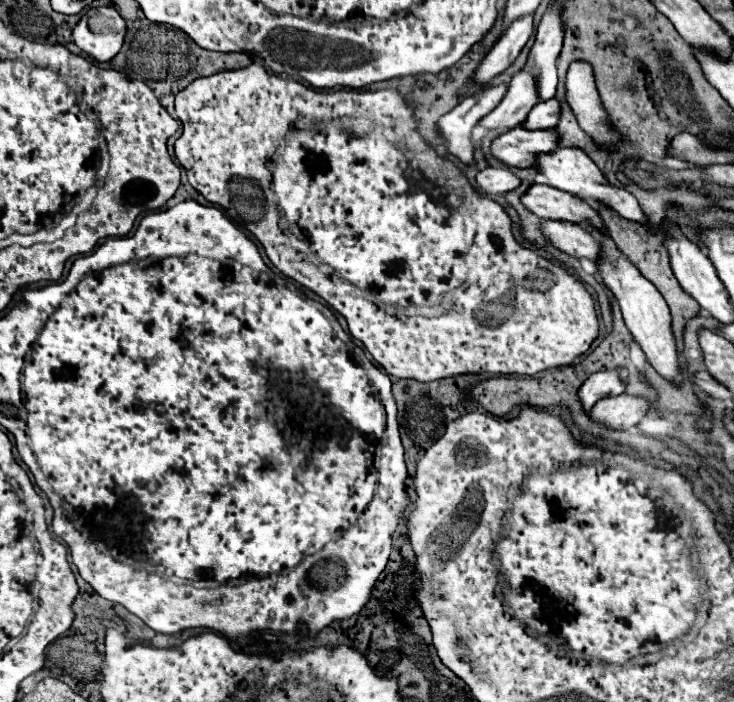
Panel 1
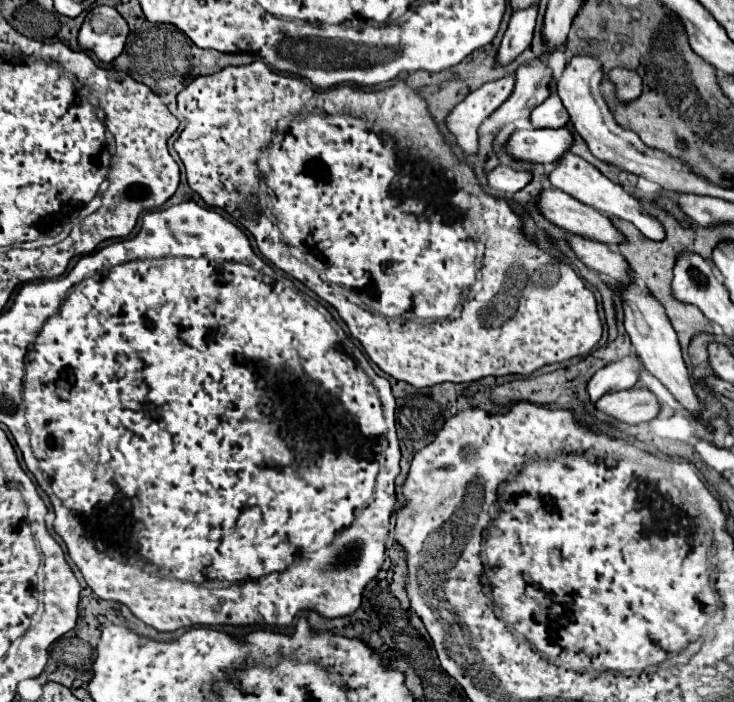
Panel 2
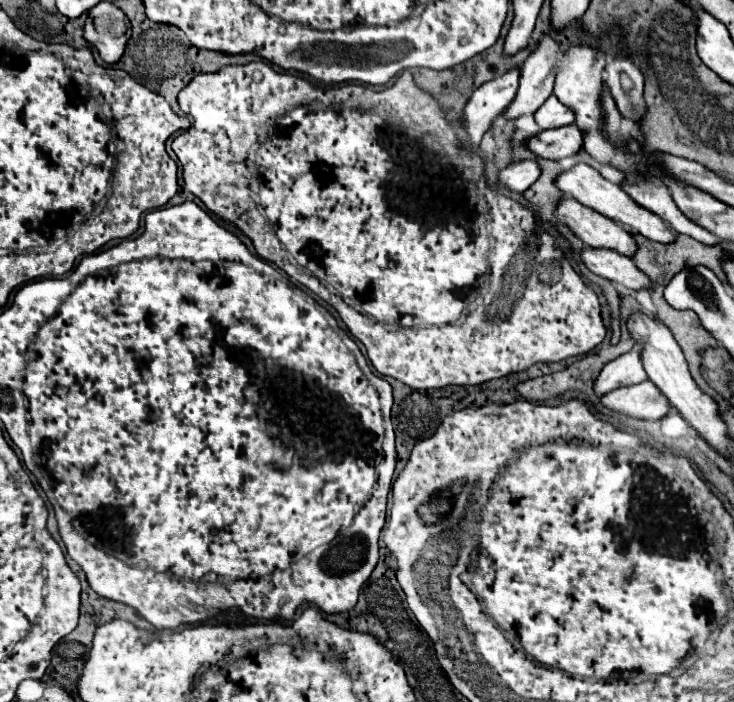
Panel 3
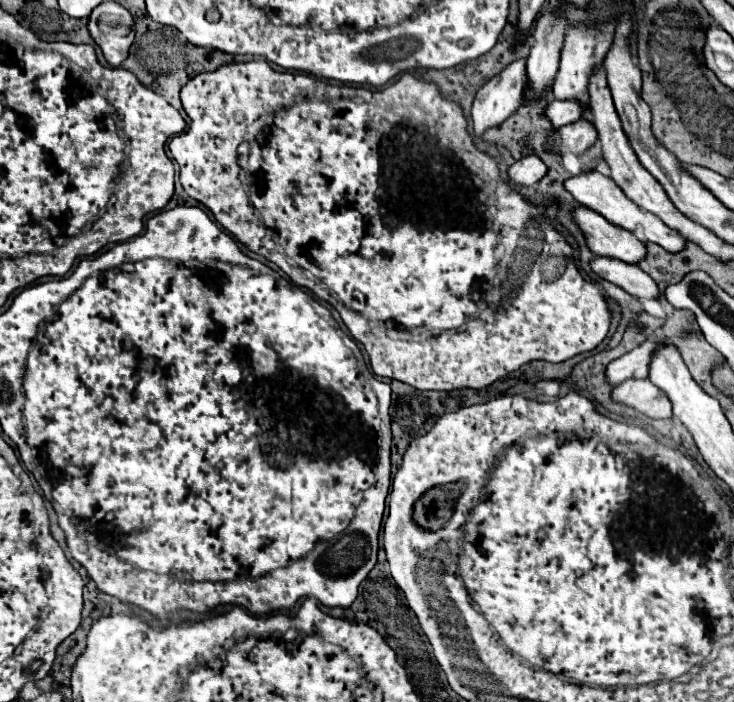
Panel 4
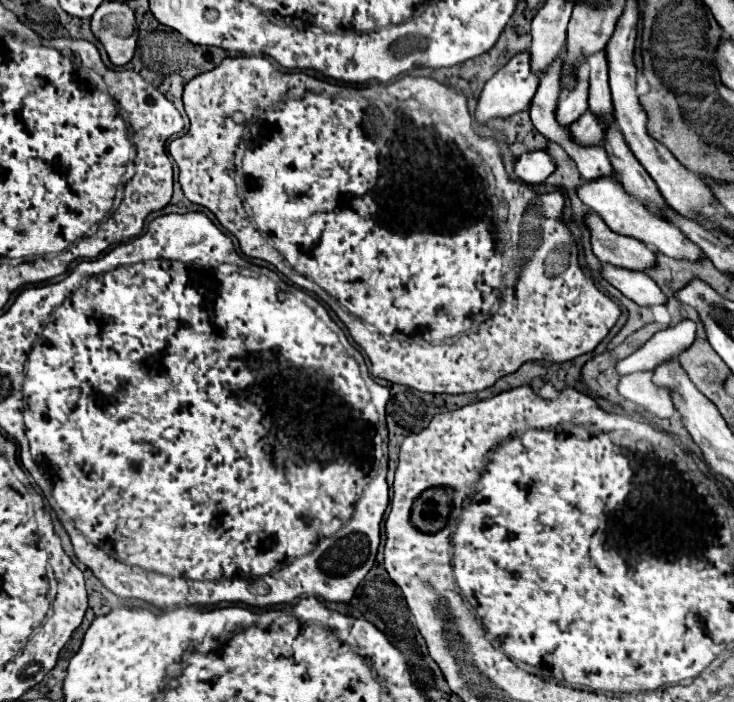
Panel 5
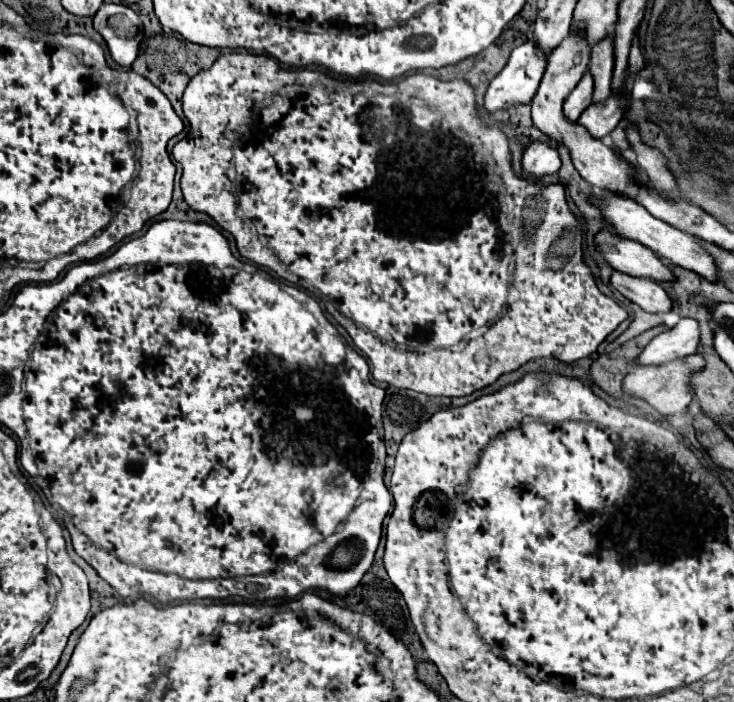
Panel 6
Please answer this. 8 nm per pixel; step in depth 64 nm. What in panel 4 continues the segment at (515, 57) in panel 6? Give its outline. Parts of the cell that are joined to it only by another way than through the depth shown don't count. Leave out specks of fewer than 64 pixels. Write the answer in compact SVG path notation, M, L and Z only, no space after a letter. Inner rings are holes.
M516 60L500 74L490 78L476 92L472 102L474 136L482 136L488 128L498 126L512 112L516 112L524 100L526 86L526 60Z

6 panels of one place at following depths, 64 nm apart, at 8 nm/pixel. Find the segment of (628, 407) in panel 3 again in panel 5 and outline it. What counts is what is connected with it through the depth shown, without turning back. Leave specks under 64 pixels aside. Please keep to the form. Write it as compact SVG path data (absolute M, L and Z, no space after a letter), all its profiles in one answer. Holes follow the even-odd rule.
M636 372L620 378L618 392L654 414L656 418L672 418L674 416L674 404L666 388L660 388L652 382L652 372Z

